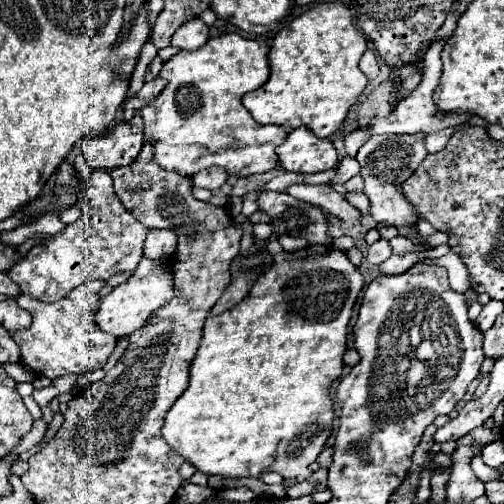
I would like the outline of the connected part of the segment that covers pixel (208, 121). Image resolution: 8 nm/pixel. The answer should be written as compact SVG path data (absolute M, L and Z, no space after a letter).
M225 33L215 39L209 39L203 47L195 51L179 51L169 61L163 63L159 77L167 79L165 89L161 95L141 111L145 121L145 141L155 147L155 163L163 165L167 171L177 171L187 177L195 175L197 171L219 165L227 169L231 175L247 177L255 173L267 173L277 167L277 147L289 135L289 129L277 125L259 125L247 113L241 103L241 97L249 91L259 89L269 79L269 43L257 39L245 39L239 33Z

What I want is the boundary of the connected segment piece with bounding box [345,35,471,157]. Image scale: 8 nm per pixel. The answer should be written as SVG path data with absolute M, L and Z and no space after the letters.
M451 35L443 37L443 39L437 39L433 41L431 49L427 51L425 55L425 69L423 69L423 76L419 87L409 95L405 97L399 105L397 105L397 111L393 111L391 115L387 117L375 117L369 121L369 125L363 129L363 127L357 127L353 133L347 135L345 139L345 149L347 149L347 155L355 157L357 155L357 149L373 135L379 135L379 133L433 133L433 131L440 131L445 129L445 127L457 127L461 125L463 121L467 121L471 115L455 115L455 113L447 113L445 119L437 119L436 112L438 111L437 106L433 103L433 93L437 85L439 84L441 74L443 71L443 65L441 61L441 49L443 45L449 41Z

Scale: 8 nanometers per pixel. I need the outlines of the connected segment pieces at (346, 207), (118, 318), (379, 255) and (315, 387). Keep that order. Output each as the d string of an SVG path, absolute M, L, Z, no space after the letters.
M295 183L295 185L289 185L285 189L285 193L297 197L297 199L303 199L303 201L309 201L317 207L321 207L323 211L327 213L333 213L335 217L341 219L341 223L349 225L349 223L355 223L361 219L359 211L349 205L343 195L333 189L329 183L325 185L307 185L307 183Z
M143 257L131 279L115 287L107 297L101 299L99 311L95 313L95 325L111 335L129 337L133 331L141 329L153 315L153 311L161 309L173 299L173 277L171 265L167 259L147 259Z
M379 239L377 243L373 243L367 251L367 261L373 265L379 265L383 261L387 261L391 257L391 247L387 239Z
M311 245L305 249L293 251L293 253L283 251L283 253L275 255L275 265L263 277L259 277L259 281L251 287L249 295L239 305L235 305L227 313L207 319L207 323L203 327L203 339L201 339L199 353L191 365L189 387L175 401L175 405L169 409L169 413L165 417L163 437L171 445L171 449L175 449L179 455L183 455L189 463L193 463L205 475L259 479L263 473L275 471L281 477L295 479L297 483L307 479L311 475L309 465L323 451L325 441L333 431L335 405L333 405L333 399L329 397L329 389L331 389L331 383L335 379L339 379L343 373L343 355L347 351L347 327L349 327L349 319L353 315L353 307L355 307L355 301L359 297L363 283L365 281L363 281L363 275L359 273L359 269L347 259L347 255L341 249L337 249L333 245Z

